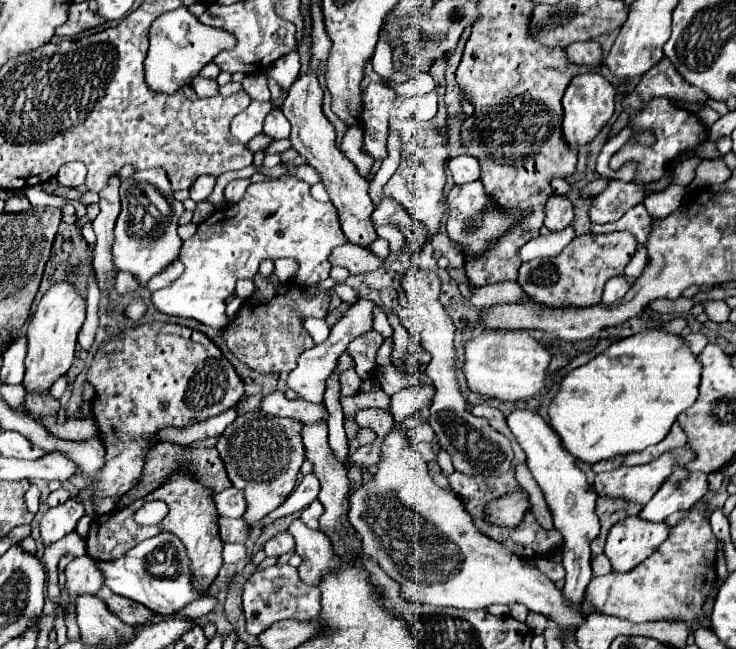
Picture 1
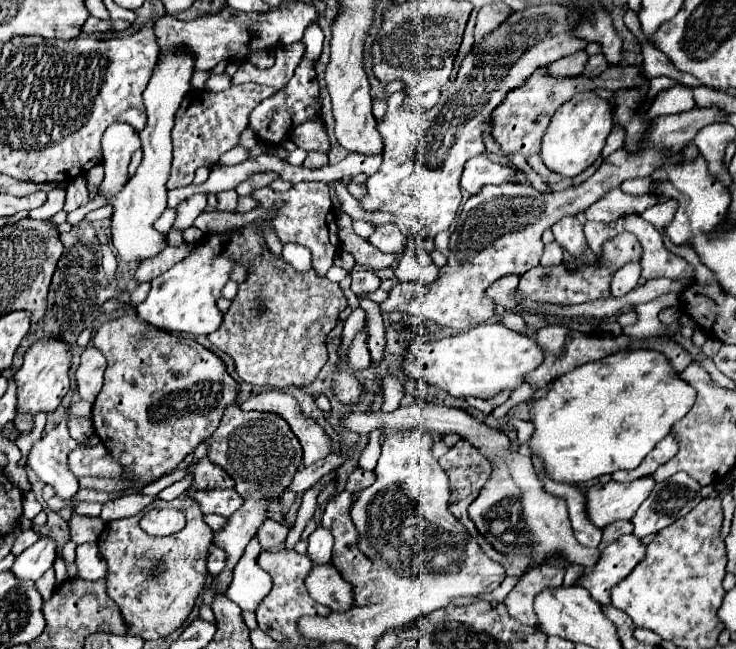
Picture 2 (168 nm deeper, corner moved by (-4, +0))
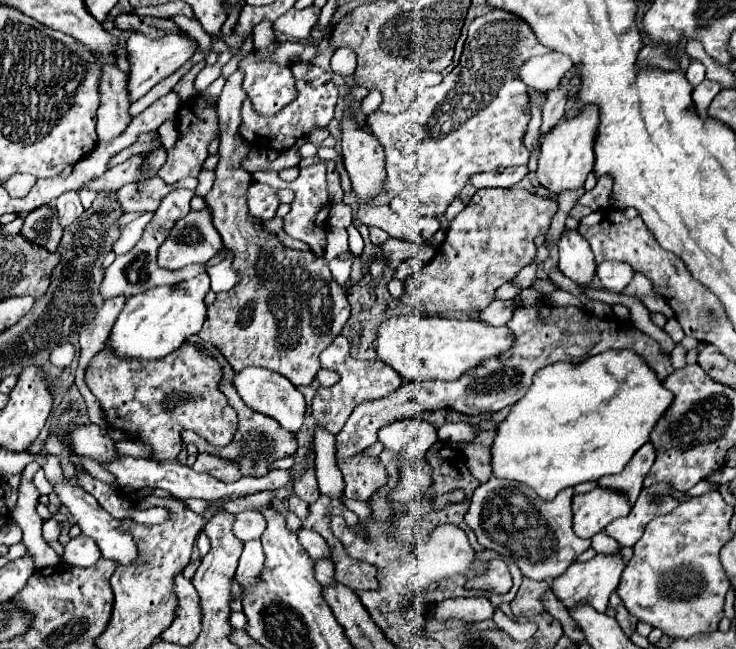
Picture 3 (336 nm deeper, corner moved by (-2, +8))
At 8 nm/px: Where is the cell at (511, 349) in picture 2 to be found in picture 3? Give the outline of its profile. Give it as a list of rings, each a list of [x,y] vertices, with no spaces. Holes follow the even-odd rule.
[[[424,315],[392,317],[380,325],[376,337],[378,359],[390,365],[400,377],[408,381],[452,381],[460,379],[464,371],[484,365],[488,359],[510,351],[514,343],[512,331],[506,325],[492,327],[476,319],[444,319]]]

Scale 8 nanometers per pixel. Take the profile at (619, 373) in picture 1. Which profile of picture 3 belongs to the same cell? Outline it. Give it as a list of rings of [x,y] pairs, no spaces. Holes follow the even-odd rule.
[[[612,349],[580,363],[552,363],[534,375],[534,383],[528,393],[512,405],[508,417],[498,425],[498,433],[492,443],[494,475],[502,479],[516,479],[532,487],[542,499],[552,499],[564,487],[620,473],[632,455],[650,441],[652,427],[670,405],[672,391],[656,379],[652,367],[648,367],[648,363],[644,363],[644,359],[640,359],[634,351]]]

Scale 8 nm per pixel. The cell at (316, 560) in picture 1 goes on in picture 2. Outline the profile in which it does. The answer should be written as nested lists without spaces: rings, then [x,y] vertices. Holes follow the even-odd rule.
[[[330,563],[328,567],[312,567],[306,579],[306,587],[310,597],[316,603],[326,605],[330,611],[342,613],[354,607],[354,593],[350,583],[346,583]]]

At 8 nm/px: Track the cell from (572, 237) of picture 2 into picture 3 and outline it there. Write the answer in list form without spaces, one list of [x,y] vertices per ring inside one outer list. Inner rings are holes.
[[[578,229],[564,231],[558,241],[560,253],[560,271],[576,281],[578,285],[586,285],[596,271],[594,255],[590,251],[588,241],[580,235]]]

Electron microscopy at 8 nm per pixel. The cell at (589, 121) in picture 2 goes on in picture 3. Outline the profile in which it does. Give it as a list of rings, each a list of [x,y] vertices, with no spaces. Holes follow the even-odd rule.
[[[584,105],[576,117],[560,119],[558,127],[552,127],[552,131],[542,139],[540,159],[536,169],[538,181],[554,193],[582,187],[586,181],[586,175],[594,167],[594,139],[596,139],[598,127],[600,127],[598,109],[594,105]]]

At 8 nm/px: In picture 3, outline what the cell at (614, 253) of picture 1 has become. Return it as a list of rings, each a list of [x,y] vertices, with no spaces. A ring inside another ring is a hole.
[[[508,281],[496,291],[496,299],[516,299],[516,295],[520,295],[520,291],[522,291],[520,285],[516,285],[514,281]]]

